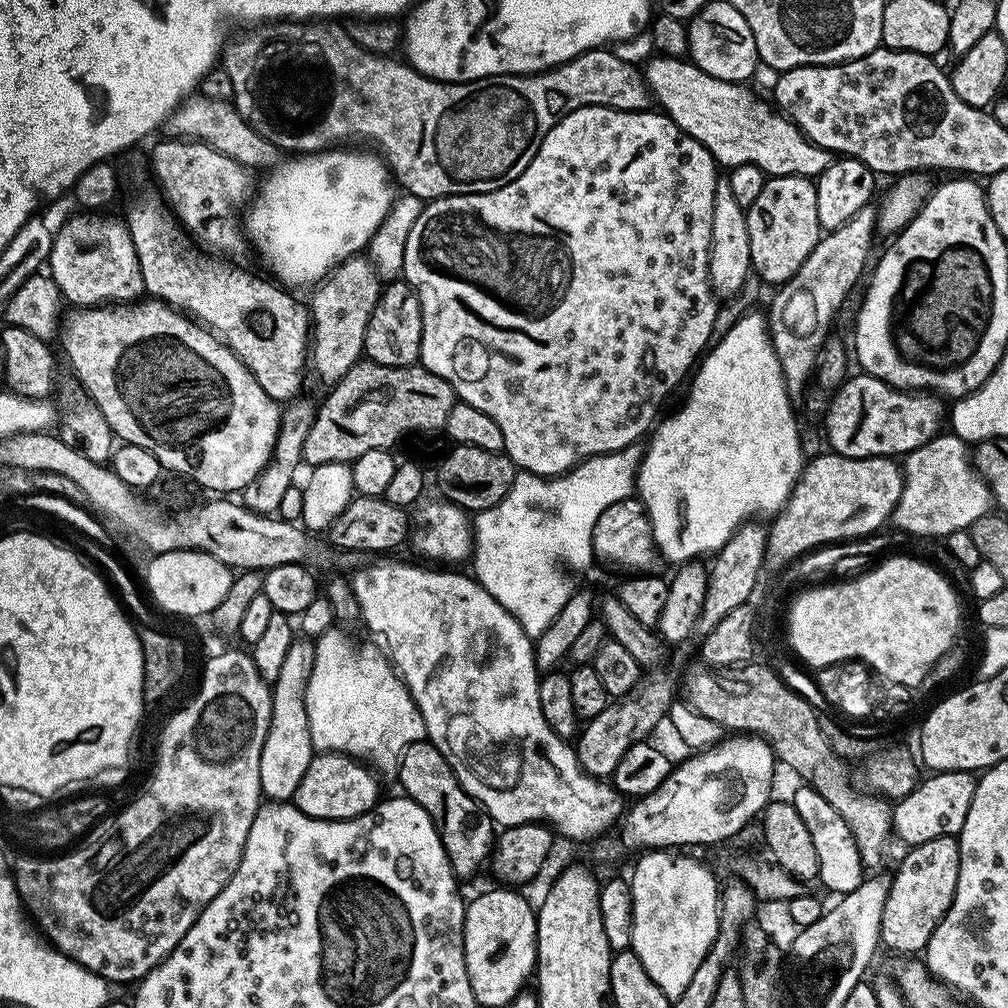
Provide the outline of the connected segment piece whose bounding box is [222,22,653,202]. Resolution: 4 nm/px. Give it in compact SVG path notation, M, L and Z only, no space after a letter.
M268 22L263 26L252 26L247 29L248 32L245 36L240 36L236 41L233 39L231 43L225 47L222 53L222 66L226 70L226 74L230 74L230 82L234 82L234 94L232 95L231 102L235 105L235 108L246 120L246 122L252 125L253 130L257 132L258 135L264 136L265 139L269 140L275 148L280 149L281 153L284 154L303 154L305 152L323 152L333 146L343 145L344 140L352 140L356 136L356 132L360 136L365 136L366 139L369 140L372 145L378 149L379 155L382 157L385 164L388 165L388 171L392 173L395 183L399 185L401 189L409 196L416 196L419 200L423 200L425 202L430 200L437 200L438 198L442 198L443 196L457 196L458 194L474 194L475 192L493 192L494 190L498 190L502 186L506 186L510 182L514 182L518 178L518 174L522 174L522 170L526 170L526 166L530 166L530 162L534 158L534 154L538 154L538 146L542 142L542 138L546 138L546 134L550 129L552 129L556 123L558 123L562 117L566 114L570 114L574 110L578 110L579 108L585 108L586 106L606 106L607 108L617 108L618 110L626 110L627 112L643 112L645 109L649 107L653 103L652 94L648 90L648 83L644 81L643 71L637 65L631 64L630 62L622 62L622 58L618 58L611 50L607 47L602 48L593 48L591 52L584 52L581 56L576 56L572 60L568 60L565 64L559 64L554 69L551 69L546 72L537 72L535 74L529 74L526 76L485 76L483 80L465 80L463 82L445 82L442 80L431 80L428 76L424 76L417 70L417 68L413 68L411 64L407 62L401 62L399 64L398 61L394 60L396 58L389 58L387 55L380 55L378 53L369 52L364 49L362 46L354 42L353 38L350 38L350 34L347 33L345 25L340 22L316 22L309 26L304 22Z

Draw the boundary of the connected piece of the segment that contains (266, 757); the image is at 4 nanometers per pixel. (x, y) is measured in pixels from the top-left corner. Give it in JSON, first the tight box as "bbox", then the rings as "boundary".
{"bbox":[260,639,315,802],"boundary":[[[293,639],[290,651],[282,662],[282,671],[270,684],[272,713],[266,742],[262,746],[260,791],[272,802],[288,802],[295,797],[298,782],[302,782],[302,774],[306,774],[314,755],[310,738],[310,722],[306,718],[306,686],[314,670],[315,653],[315,647],[307,639]]]}

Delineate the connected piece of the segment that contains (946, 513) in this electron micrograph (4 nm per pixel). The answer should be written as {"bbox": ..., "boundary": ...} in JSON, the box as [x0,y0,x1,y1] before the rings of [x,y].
{"bbox":[890,436,993,538],"boundary":[[[933,436],[930,442],[903,457],[902,471],[902,494],[890,520],[912,536],[946,538],[954,531],[971,529],[972,524],[978,522],[978,518],[989,515],[993,507],[991,488],[976,471],[969,445],[957,436]]]}

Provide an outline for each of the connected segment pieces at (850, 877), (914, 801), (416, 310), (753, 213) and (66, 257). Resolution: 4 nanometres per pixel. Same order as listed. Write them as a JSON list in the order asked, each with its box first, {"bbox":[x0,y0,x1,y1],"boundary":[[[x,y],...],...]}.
[{"bbox":[790,786,866,894],"boundary":[[[800,786],[790,796],[794,810],[802,817],[802,823],[810,829],[810,839],[814,842],[814,850],[818,854],[819,883],[824,883],[835,894],[852,892],[865,880],[866,869],[858,854],[858,846],[854,842],[854,834],[850,834],[850,826],[846,826],[846,818],[822,798],[811,786]]]},{"bbox":[892,772,977,846],"boundary":[[[937,772],[929,777],[929,780],[921,779],[914,791],[895,801],[892,830],[895,839],[900,839],[904,846],[930,842],[930,838],[959,837],[966,822],[977,777],[970,772]]]},{"bbox":[364,278,422,368],"boundary":[[[403,278],[385,283],[366,326],[364,356],[382,366],[410,368],[419,361],[421,346],[422,306],[418,302],[418,294]]]},{"bbox":[746,176,822,286],"boundary":[[[773,176],[765,179],[762,194],[746,210],[750,226],[750,258],[752,272],[757,274],[765,285],[779,286],[790,279],[806,262],[806,258],[820,241],[822,229],[818,222],[818,198],[816,185],[807,176]]]},{"bbox":[46,214,145,308],"boundary":[[[80,214],[72,216],[59,229],[55,229],[52,238],[52,249],[46,263],[52,281],[58,286],[61,297],[72,306],[91,308],[93,306],[111,306],[114,304],[131,304],[145,295],[142,282],[142,270],[138,254],[134,250],[132,235],[123,219],[115,220],[108,214]]]}]

